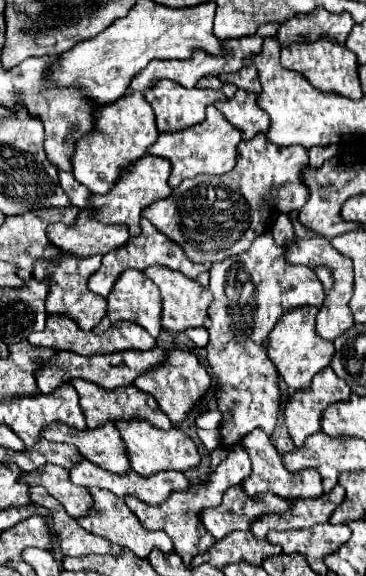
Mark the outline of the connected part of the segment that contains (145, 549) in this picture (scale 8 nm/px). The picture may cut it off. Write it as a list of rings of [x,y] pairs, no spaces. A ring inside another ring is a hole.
[[[88,489],[88,491],[92,495],[94,503],[92,503],[92,509],[88,511],[88,515],[78,519],[78,523],[84,529],[88,529],[88,531],[92,531],[96,535],[106,537],[108,541],[112,541],[112,543],[116,543],[120,547],[128,547],[132,553],[136,553],[138,557],[144,557],[144,559],[148,559],[148,555],[150,555],[152,549],[160,549],[164,553],[172,553],[172,541],[168,539],[168,535],[160,533],[160,531],[148,531],[148,529],[144,529],[140,525],[140,521],[136,521],[136,515],[126,507],[124,499],[116,497],[114,493],[110,493],[106,489]]]

